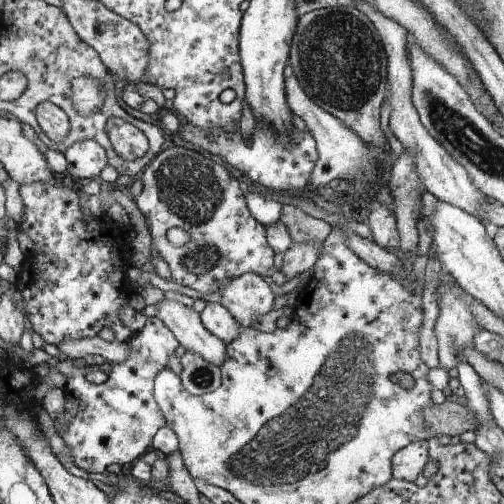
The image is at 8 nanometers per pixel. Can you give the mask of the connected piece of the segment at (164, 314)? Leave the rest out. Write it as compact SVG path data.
M167 294L157 315L179 339L187 351L197 354L210 364L221 367L226 358L226 344L212 334L186 299Z

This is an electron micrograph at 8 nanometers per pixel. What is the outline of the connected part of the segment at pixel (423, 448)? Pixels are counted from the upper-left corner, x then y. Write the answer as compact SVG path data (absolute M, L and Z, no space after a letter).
M425 440L407 444L392 457L392 477L413 483L422 474L429 459L429 448Z

